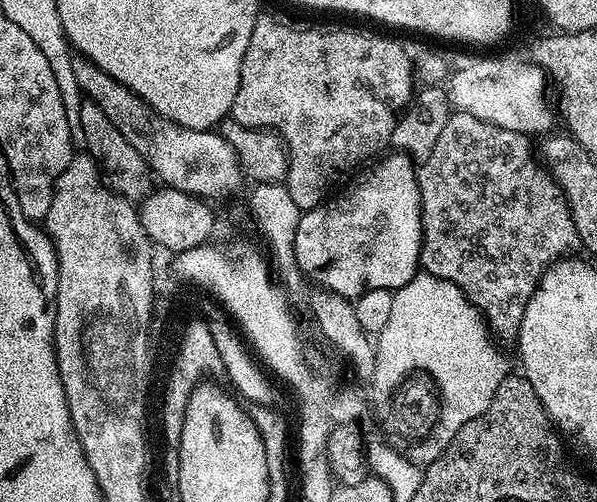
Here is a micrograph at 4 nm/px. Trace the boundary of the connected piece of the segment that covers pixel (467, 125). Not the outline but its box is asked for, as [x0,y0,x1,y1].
[417,111,579,338]

